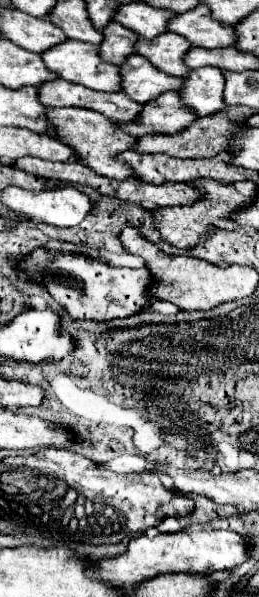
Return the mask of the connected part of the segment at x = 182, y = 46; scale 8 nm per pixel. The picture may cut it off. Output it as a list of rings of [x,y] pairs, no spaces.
[[[166,32],[164,36],[156,36],[154,40],[138,38],[138,42],[134,44],[134,50],[148,58],[156,68],[180,78],[186,78],[190,72],[184,64],[184,56],[190,48],[192,44],[188,44],[184,36],[178,36],[174,32]]]

